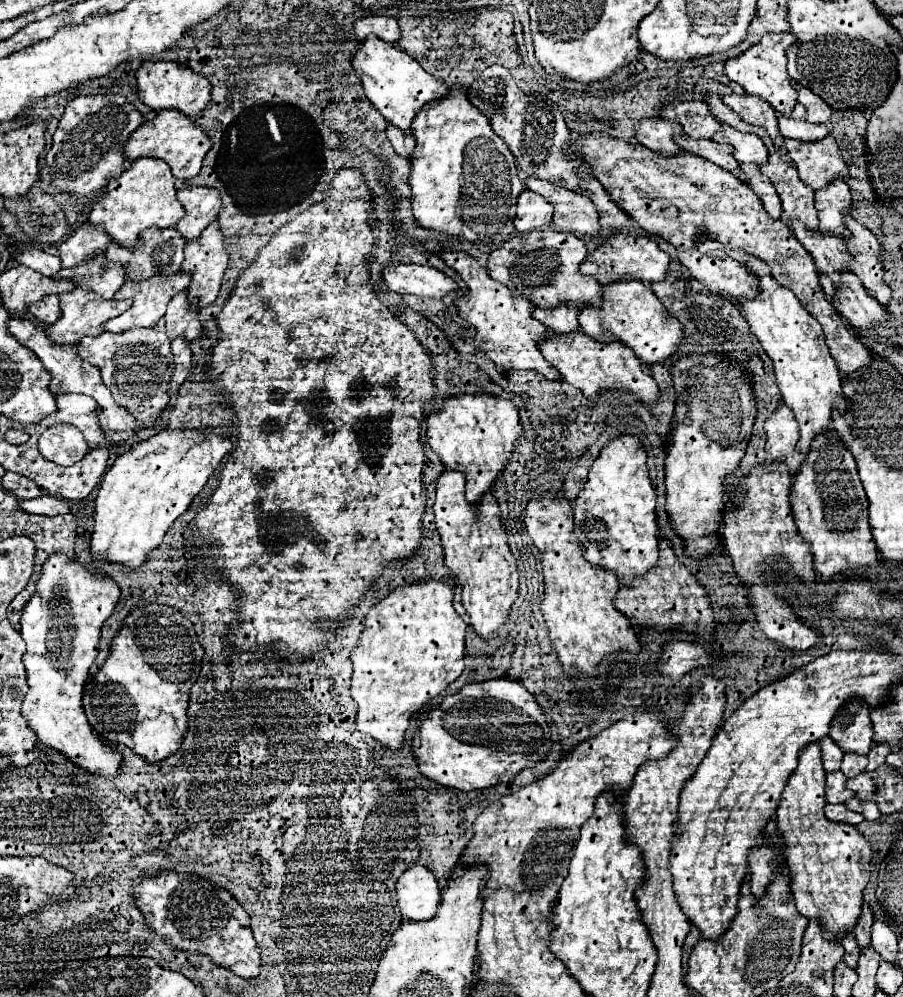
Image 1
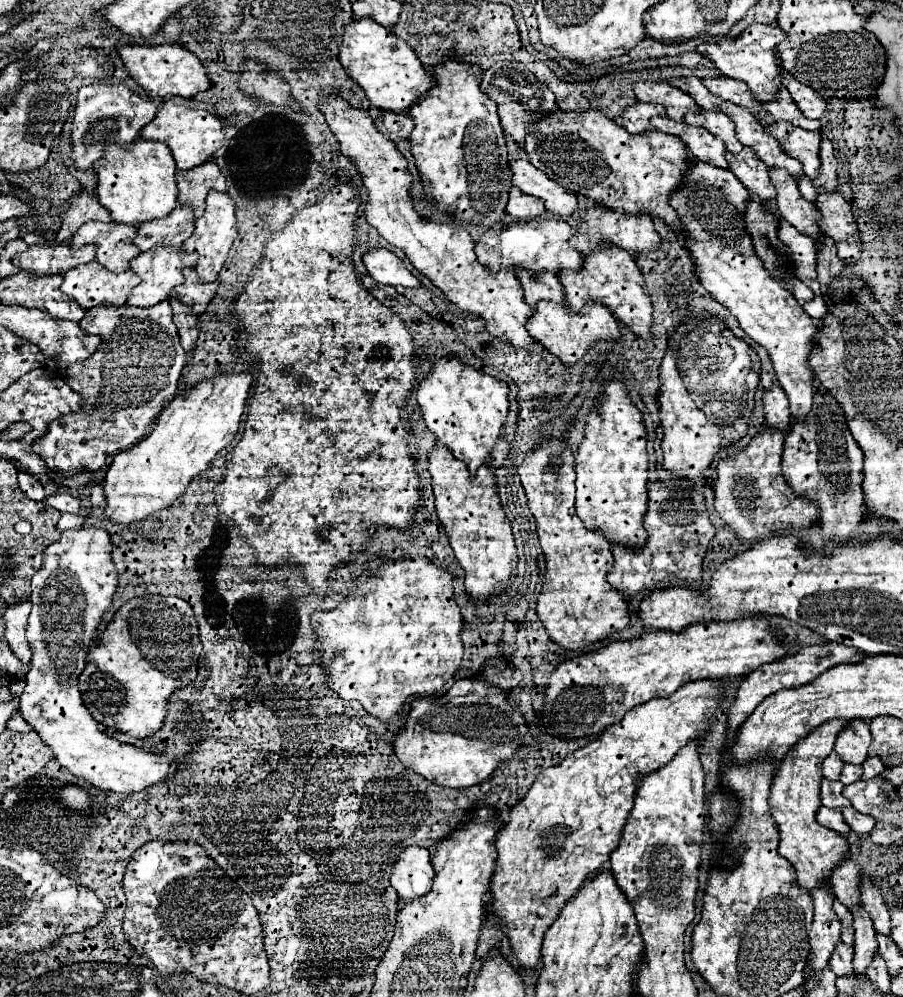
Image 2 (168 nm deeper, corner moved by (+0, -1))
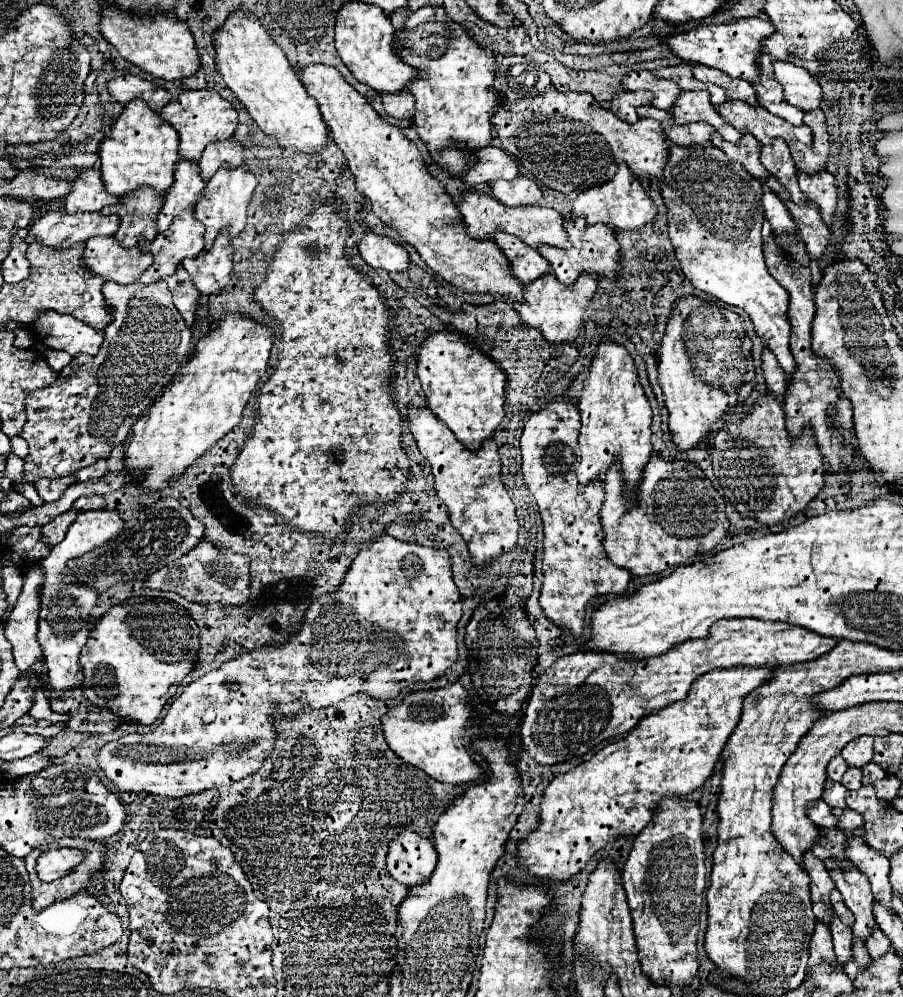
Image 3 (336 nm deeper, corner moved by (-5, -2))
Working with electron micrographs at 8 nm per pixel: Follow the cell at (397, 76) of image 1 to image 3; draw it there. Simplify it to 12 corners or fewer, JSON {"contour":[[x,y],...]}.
{"contour":[[349,1],[335,47],[359,83],[403,91],[415,67],[395,51],[395,27],[377,5]]}

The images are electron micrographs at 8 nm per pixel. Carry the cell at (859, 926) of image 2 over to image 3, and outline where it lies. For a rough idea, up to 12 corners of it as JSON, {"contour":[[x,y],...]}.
{"contour":[[827,861],[845,905],[855,915],[855,939],[875,925],[867,879],[851,861]]}

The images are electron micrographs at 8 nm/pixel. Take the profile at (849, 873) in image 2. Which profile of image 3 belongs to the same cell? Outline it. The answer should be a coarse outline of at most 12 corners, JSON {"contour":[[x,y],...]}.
{"contour":[[821,829],[825,841],[813,845],[821,861],[845,861],[847,837],[839,829]]}

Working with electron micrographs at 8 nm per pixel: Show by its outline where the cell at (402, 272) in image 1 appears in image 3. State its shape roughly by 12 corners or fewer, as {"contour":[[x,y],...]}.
{"contour":[[365,235],[357,245],[373,269],[401,273],[409,253],[381,235]]}

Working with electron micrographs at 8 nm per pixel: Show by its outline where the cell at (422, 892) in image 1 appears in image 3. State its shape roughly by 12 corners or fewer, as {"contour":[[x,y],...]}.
{"contour":[[403,831],[387,869],[405,887],[425,883],[437,863],[431,839]]}

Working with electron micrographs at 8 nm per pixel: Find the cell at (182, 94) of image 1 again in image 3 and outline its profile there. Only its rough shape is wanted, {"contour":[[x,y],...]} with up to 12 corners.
{"contour":[[103,9],[101,33],[155,79],[193,77],[201,63],[177,17]]}

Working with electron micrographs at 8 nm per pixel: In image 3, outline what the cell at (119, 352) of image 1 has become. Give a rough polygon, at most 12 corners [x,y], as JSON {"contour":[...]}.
{"contour":[[165,281],[103,285],[113,321],[27,397],[25,481],[107,459],[175,381]]}

